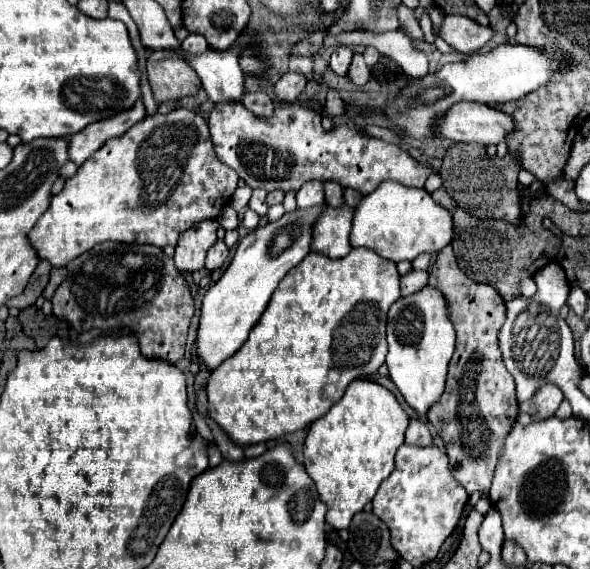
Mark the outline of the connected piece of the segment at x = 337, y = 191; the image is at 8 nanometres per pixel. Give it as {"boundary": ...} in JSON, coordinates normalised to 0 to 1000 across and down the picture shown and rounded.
{"boundary":[[[566,318],[549,322],[549,329],[553,329],[553,350],[556,350],[559,364],[566,364],[566,367],[580,364],[583,360],[583,346],[580,346],[580,336],[583,332],[573,322],[566,322]]]}

